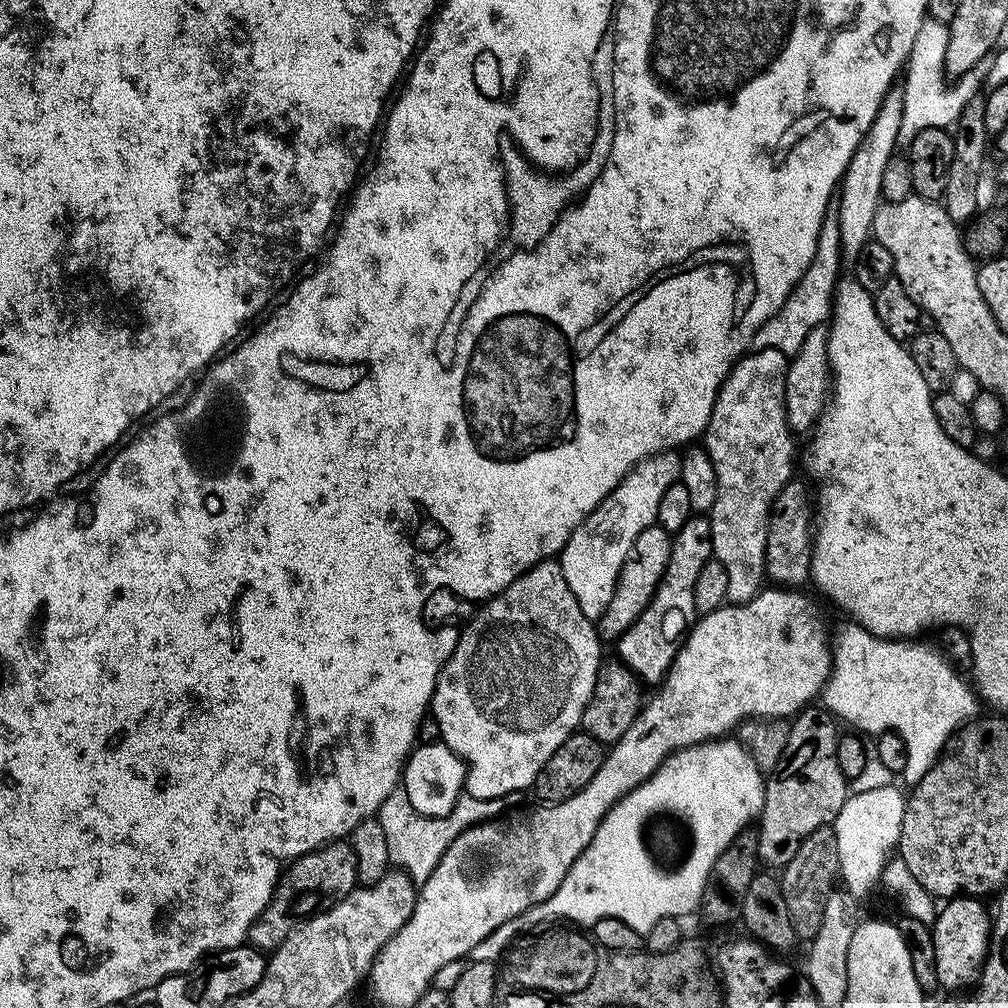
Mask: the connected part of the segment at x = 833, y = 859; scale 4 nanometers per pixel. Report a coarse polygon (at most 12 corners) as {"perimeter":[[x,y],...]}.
{"perimeter":[[819,828],[779,877],[800,938],[820,928],[841,871],[836,835]]}

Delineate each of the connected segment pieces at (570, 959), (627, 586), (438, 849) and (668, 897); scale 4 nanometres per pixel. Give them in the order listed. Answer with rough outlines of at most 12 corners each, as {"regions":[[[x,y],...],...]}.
{"regions":[[[552,928],[509,943],[499,972],[572,992],[592,976],[587,935]],[[642,530],[614,598],[595,621],[601,641],[630,630],[670,562],[672,536]],[[396,787],[378,819],[389,865],[422,882],[462,830],[501,815],[505,801],[464,794],[423,816]],[[741,741],[673,752],[614,804],[550,908],[647,934],[695,913],[759,817]]]}

